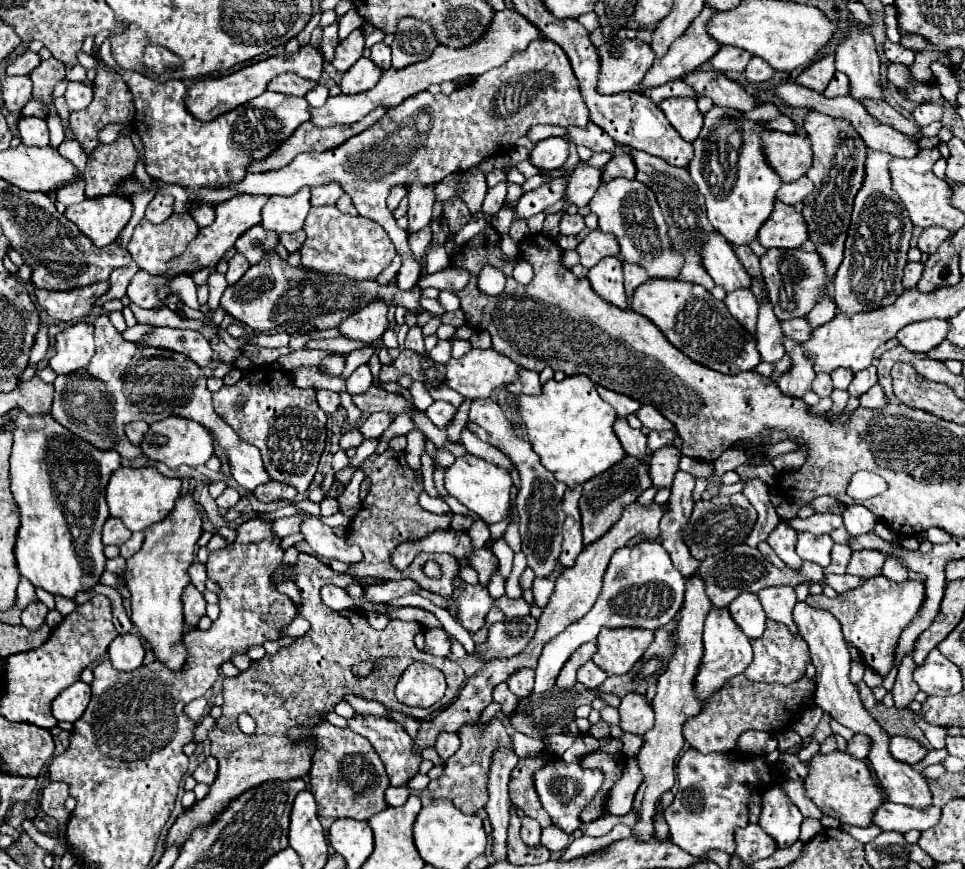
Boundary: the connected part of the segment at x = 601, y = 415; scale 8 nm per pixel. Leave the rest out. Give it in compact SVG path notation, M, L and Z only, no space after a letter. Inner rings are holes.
M567 376L563 382L549 380L539 396L517 396L517 406L521 424L541 464L569 488L603 474L627 456L613 430L617 412L601 400L587 376Z

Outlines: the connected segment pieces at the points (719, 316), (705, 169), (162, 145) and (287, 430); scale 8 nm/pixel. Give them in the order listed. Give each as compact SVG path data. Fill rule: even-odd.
M649 278L631 294L629 304L631 310L649 318L675 348L711 370L739 374L753 370L761 362L761 356L755 348L755 338L745 332L743 326L729 314L725 302L715 300L709 290L697 284Z
M713 106L705 114L705 124L699 138L693 142L695 156L689 162L689 172L697 188L705 196L709 222L731 242L749 244L757 238L757 230L773 210L775 192L781 186L779 176L763 158L759 136L771 132L765 122L749 120L739 110Z
M107 40L101 46L101 60L119 70L133 94L137 108L135 130L145 146L147 174L155 180L159 178L163 182L179 184L187 192L237 184L247 176L247 168L255 160L263 160L275 152L275 148L279 148L279 144L283 144L283 140L287 140L287 136L291 136L291 132L311 116L309 102L305 98L267 90L255 100L217 116L211 122L201 122L185 106L187 86L183 80L155 82L139 72L121 70L111 56Z
M259 366L251 374L243 376L239 384L223 386L215 392L213 406L245 442L261 450L265 470L273 480L295 486L299 494L307 492L313 482L319 456L325 448L327 424L325 412L315 402L313 388L297 388L291 382L289 372L283 372L277 366ZM239 398L243 398L241 406L237 406Z

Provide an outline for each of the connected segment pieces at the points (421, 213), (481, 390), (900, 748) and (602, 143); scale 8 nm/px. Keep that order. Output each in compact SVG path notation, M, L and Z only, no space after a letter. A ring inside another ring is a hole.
M419 182L411 184L407 188L407 192L409 192L409 212L407 212L409 226L407 226L407 232L415 234L431 222L433 204L435 204L433 196L435 194L433 194L433 186L425 186Z
M475 348L469 354L465 354L463 358L459 358L459 360L451 358L447 362L447 380L445 380L445 384L449 388L457 390L461 396L465 396L469 400L489 398L495 388L507 386L507 384L511 384L511 380L519 380L519 370L521 368L509 356L493 352L493 348L485 348L485 350Z
M893 736L891 738L891 754L907 764L919 764L927 756L929 748L923 746L919 740L909 736Z
M589 122L585 128L567 128L567 140L577 146L587 146L593 152L615 150L615 140L611 140L611 136L607 136L607 132L593 122Z

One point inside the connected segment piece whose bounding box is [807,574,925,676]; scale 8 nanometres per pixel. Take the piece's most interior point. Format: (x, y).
(873, 616)

